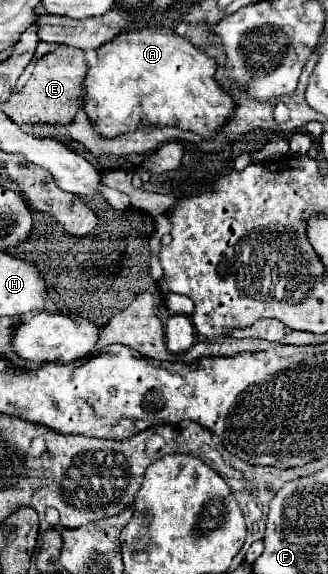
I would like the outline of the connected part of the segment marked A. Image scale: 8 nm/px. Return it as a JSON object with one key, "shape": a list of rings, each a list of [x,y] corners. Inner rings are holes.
{"shape":[[[164,25],[134,29],[96,49],[82,79],[82,107],[100,137],[118,137],[140,126],[176,125],[212,139],[234,113],[232,95],[216,81],[216,61]]]}

